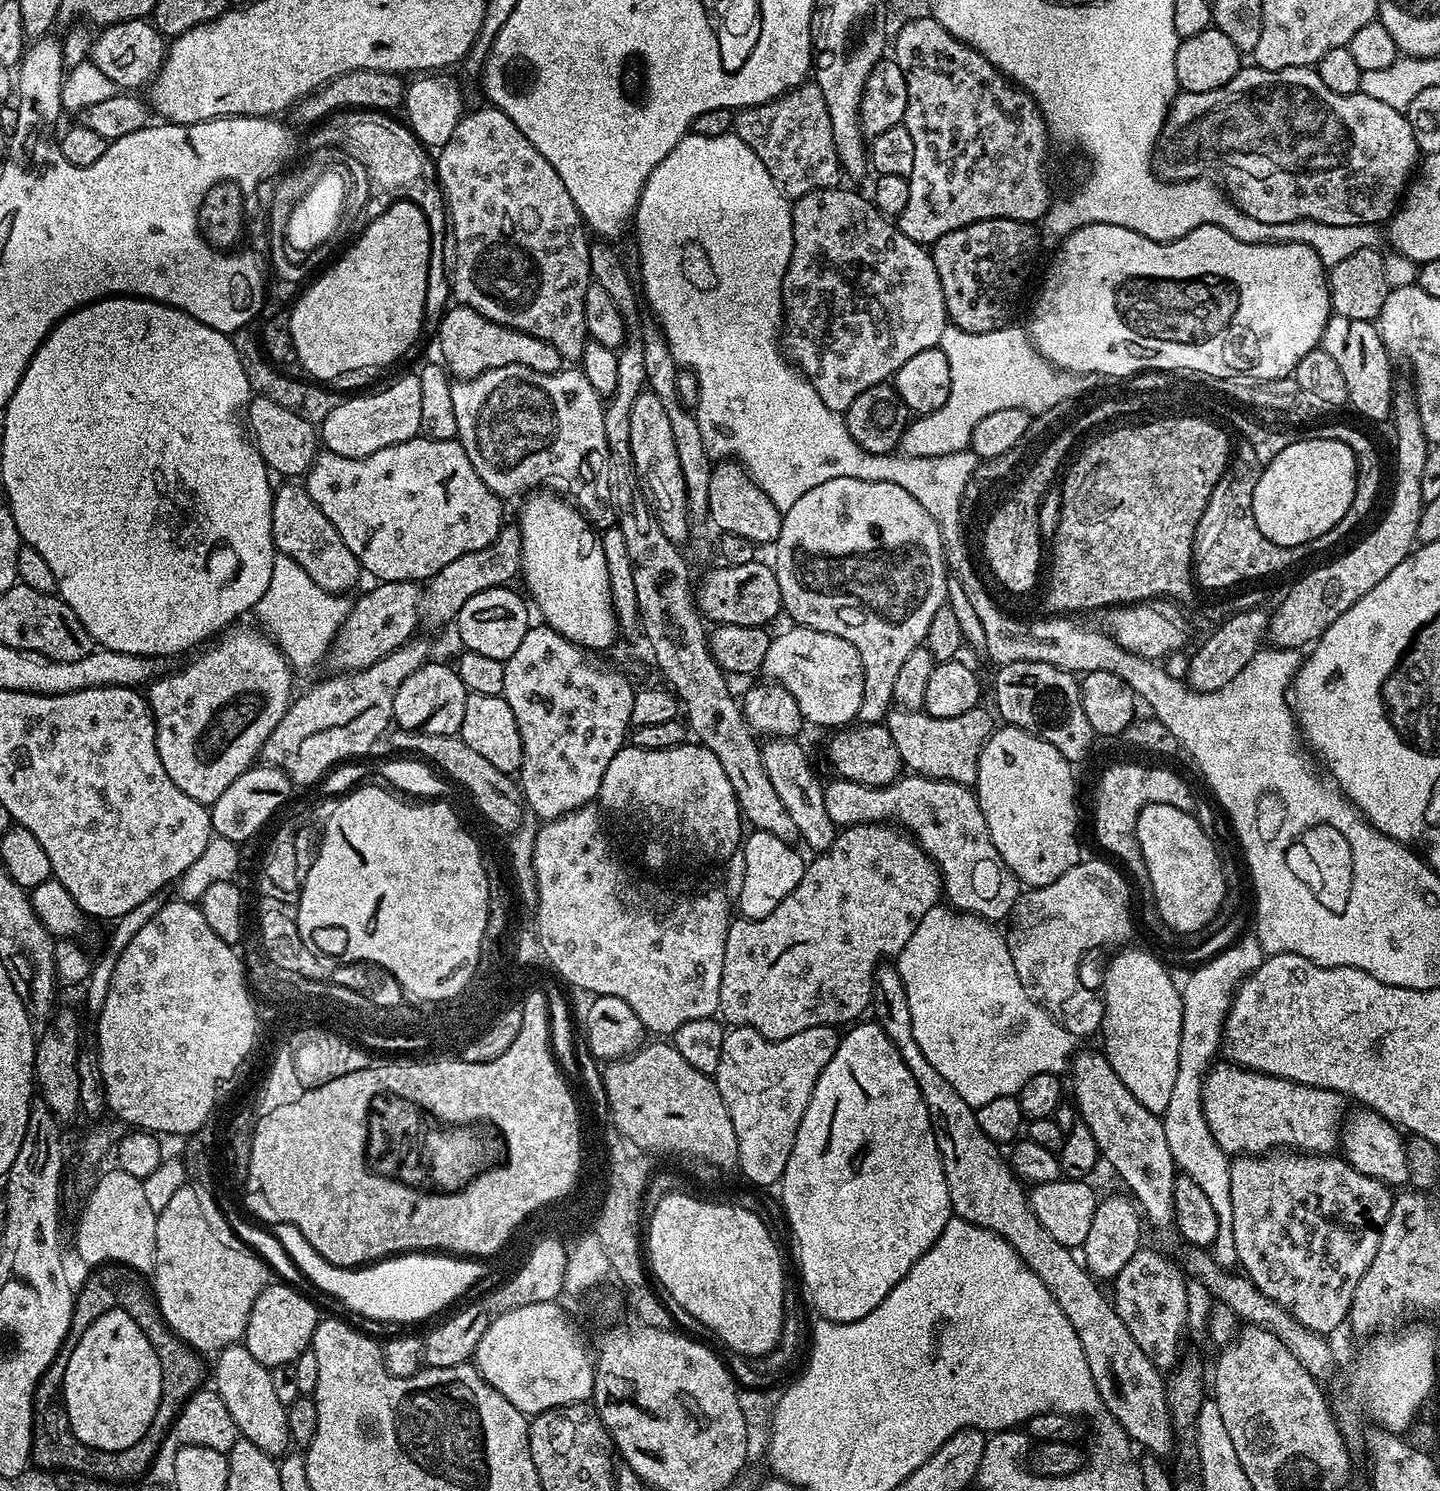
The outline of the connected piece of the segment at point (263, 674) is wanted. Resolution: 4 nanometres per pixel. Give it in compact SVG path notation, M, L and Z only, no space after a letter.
M241 626L229 627L223 635L213 639L207 647L200 650L205 650L205 652L197 651L195 653L197 656L194 657L189 664L182 665L181 668L169 678L168 724L161 723L156 729L158 758L162 758L162 766L166 766L166 770L170 774L170 782L174 782L174 786L178 786L178 790L182 790L182 794L194 798L194 802L205 806L210 806L214 803L226 790L226 786L230 786L230 782L234 782L234 778L238 778L238 774L242 774L246 769L253 767L253 765L257 763L258 757L263 753L266 738L270 738L274 726L278 726L278 722L282 722L282 714L286 714L288 705L291 704L294 699L294 691L292 692L292 676L294 677L294 669L284 657L283 652L280 651L279 647L277 647L263 631L257 630L257 632L255 632L252 628L240 627Z

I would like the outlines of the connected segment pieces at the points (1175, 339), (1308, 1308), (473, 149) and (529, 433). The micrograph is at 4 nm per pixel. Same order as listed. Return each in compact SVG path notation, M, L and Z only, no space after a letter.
M1087 224L1059 241L1060 249L1044 276L1044 285L1040 288L1040 297L1032 308L1032 317L1026 323L1026 331L1035 346L1044 357L1065 373L1083 374L1094 372L1101 378L1107 376L1129 375L1128 364L1132 364L1132 372L1139 374L1149 370L1165 373L1201 372L1204 376L1212 376L1213 381L1249 376L1258 380L1282 379L1295 373L1298 362L1310 354L1324 339L1324 328L1328 325L1328 317L1332 312L1332 303L1328 297L1328 277L1326 265L1314 254L1314 250L1305 244L1255 244L1242 242L1234 238L1226 230L1218 226L1198 226L1198 230L1190 230L1182 238L1172 240L1168 244L1160 244L1157 240L1146 238L1134 230L1126 230L1122 226L1109 224Z
M1273 1150L1260 1155L1240 1154L1231 1161L1230 1199L1234 1210L1234 1246L1237 1248L1237 1261L1243 1275L1252 1280L1256 1289L1266 1294L1266 1298L1270 1298L1294 1318L1298 1318L1302 1326L1321 1334L1332 1334L1340 1323L1343 1325L1352 1308L1354 1290L1358 1290L1358 1282L1362 1282L1362 1274L1366 1274L1370 1262L1374 1262L1374 1254L1378 1254L1380 1235L1386 1226L1386 1218L1390 1218L1394 1199L1393 1189L1380 1180L1354 1170L1352 1164L1336 1154L1301 1154L1295 1150Z
M483 106L477 112L469 111L460 117L458 126L454 126L454 134L438 150L435 157L436 177L440 179L440 186L446 201L446 215L450 221L450 236L456 240L456 265L453 263L450 268L450 279L452 281L452 295L457 305L473 308L478 314L482 314L488 320L498 322L507 328L513 328L526 334L534 334L534 338L542 338L558 350L561 358L568 362L578 362L584 353L584 347L588 345L589 334L586 326L586 290L589 284L593 283L592 271L590 270L590 236L584 227L584 219L580 217L578 206L574 206L574 198L562 186L562 178L558 178L558 170L526 142L522 130L502 114L502 110L491 106Z
M502 366L494 370L486 370L482 374L472 377L471 380L457 379L450 390L450 398L454 402L454 418L458 418L458 439L460 445L466 450L466 458L478 470L478 478L486 482L486 486L496 496L507 498L507 496L523 497L533 490L551 490L555 495L573 503L581 512L587 516L589 522L597 529L605 530L617 523L616 509L613 504L614 493L608 467L608 447L606 446L606 426L604 425L605 401L596 393L594 386L586 379L586 374L579 367L568 366L559 372L539 372L530 370L526 366Z

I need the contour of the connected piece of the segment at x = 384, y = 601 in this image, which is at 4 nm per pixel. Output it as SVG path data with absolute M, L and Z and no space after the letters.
M386 580L375 586L377 588L354 600L346 622L332 639L326 660L336 667L337 673L361 672L413 639L415 632L412 631L420 620L421 585L410 580Z

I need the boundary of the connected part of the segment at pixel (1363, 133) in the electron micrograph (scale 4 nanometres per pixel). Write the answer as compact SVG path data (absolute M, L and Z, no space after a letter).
M1244 66L1238 74L1234 74L1234 78L1230 78L1230 82L1226 82L1226 86L1218 90L1181 91L1172 101L1172 107L1168 109L1168 121L1165 122L1162 133L1162 148L1168 152L1180 152L1180 180L1211 178L1237 208L1242 209L1250 218L1267 224L1299 225L1301 222L1322 222L1326 226L1383 225L1391 221L1418 164L1414 130L1410 130L1410 122L1404 112L1394 110L1394 106L1386 106L1386 102L1378 102L1378 98L1370 98L1362 91L1349 96L1334 94L1334 90L1330 90L1330 86L1322 82L1319 71L1311 67L1271 72L1255 66Z

